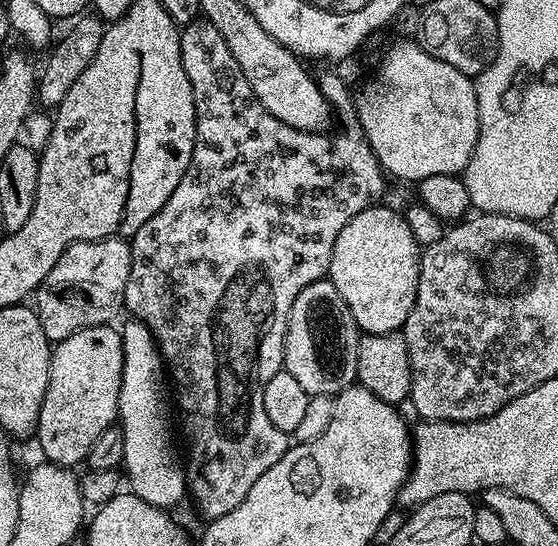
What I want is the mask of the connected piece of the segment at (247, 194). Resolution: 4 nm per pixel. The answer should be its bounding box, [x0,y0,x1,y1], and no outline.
[125,18,386,520]

